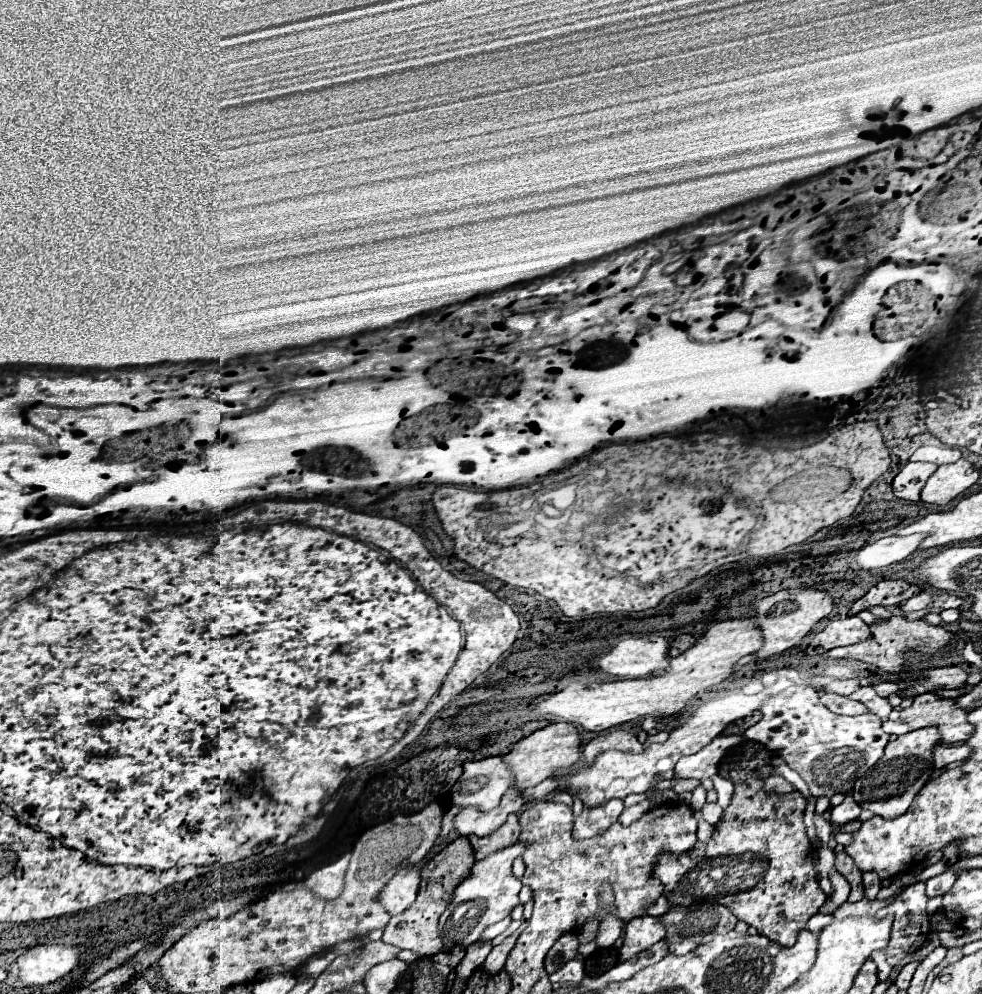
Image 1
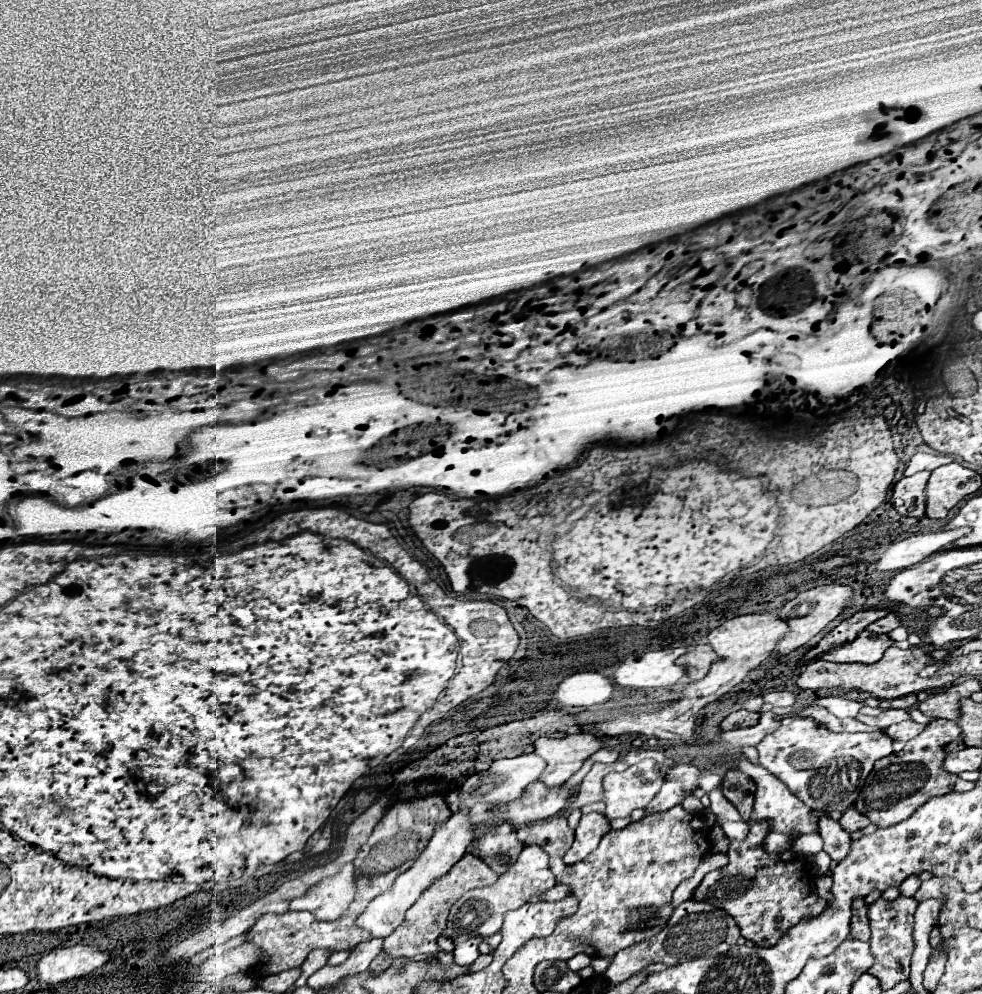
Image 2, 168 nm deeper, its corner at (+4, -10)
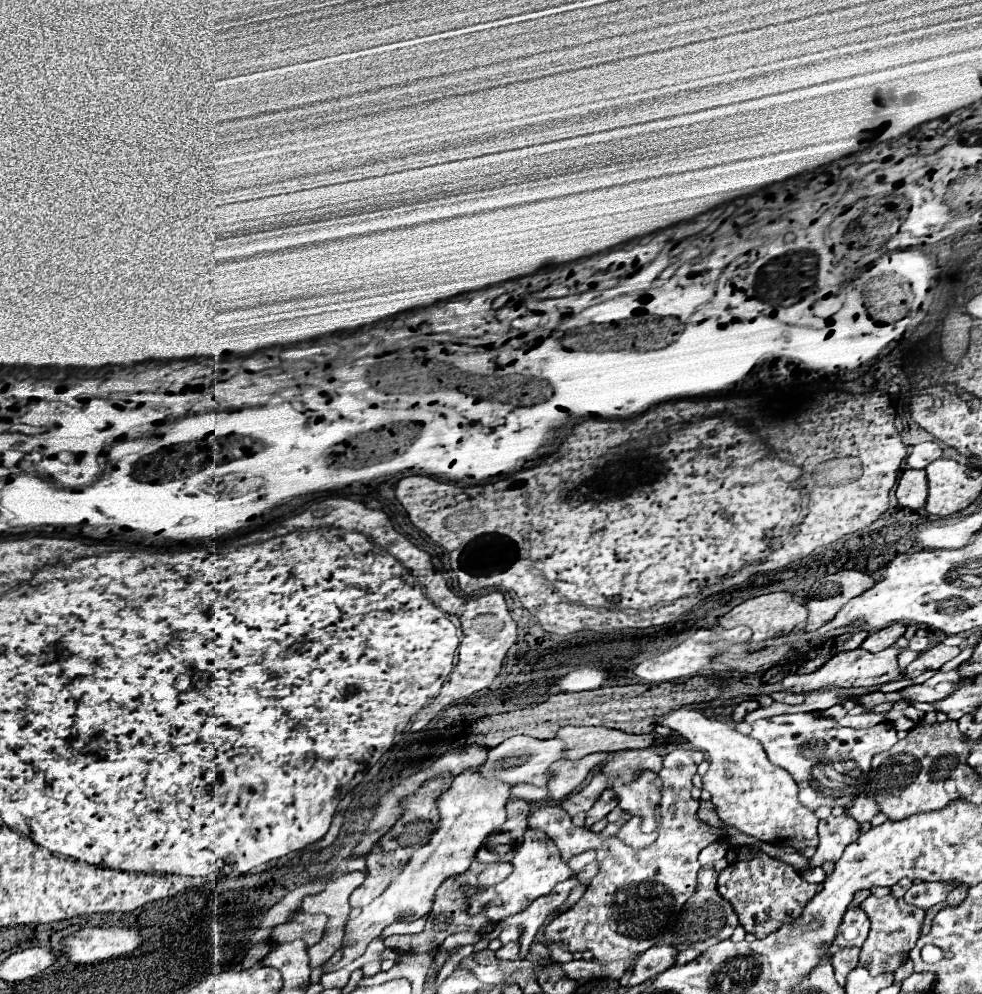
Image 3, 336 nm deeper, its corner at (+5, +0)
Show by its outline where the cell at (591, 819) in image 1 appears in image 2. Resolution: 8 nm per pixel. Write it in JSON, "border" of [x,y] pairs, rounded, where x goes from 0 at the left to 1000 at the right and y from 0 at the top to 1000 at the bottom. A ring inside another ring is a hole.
{"border":[[[609,817],[595,819],[587,833],[587,845],[585,845],[582,853],[578,855],[578,859],[574,861],[574,865],[580,869],[595,865],[609,851],[609,845],[613,845],[613,841],[619,835],[621,835],[619,825],[613,819],[609,819]]]}

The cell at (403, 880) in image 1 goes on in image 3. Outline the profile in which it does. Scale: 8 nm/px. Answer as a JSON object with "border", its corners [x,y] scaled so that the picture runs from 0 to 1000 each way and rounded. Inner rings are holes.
{"border":[[[474,775],[471,779],[463,781],[459,793],[445,805],[449,823],[439,845],[421,859],[421,863],[408,873],[408,877],[388,901],[370,911],[368,920],[353,928],[347,970],[355,970],[366,964],[374,950],[384,944],[392,932],[406,926],[425,926],[437,920],[443,895],[449,891],[449,887],[457,881],[474,877],[484,865],[484,857],[494,847],[494,843],[514,827],[514,807],[518,805],[518,793],[518,789],[490,783],[488,775]]]}

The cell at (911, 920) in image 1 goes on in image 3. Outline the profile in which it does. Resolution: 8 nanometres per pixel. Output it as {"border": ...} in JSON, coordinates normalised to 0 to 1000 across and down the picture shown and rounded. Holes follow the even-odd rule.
{"border":[[[907,899],[901,901],[901,903],[885,901],[877,909],[877,913],[885,922],[885,926],[887,926],[887,938],[885,938],[885,944],[877,952],[875,970],[881,972],[883,976],[887,976],[887,980],[911,978],[924,966],[926,956],[936,946],[936,934],[940,930],[942,915],[932,913],[932,911],[926,911],[922,905],[909,903]]]}

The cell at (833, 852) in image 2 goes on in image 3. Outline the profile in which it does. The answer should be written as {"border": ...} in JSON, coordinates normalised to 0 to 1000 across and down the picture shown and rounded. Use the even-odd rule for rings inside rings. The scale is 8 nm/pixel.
{"border":[[[844,821],[842,825],[834,827],[834,853],[826,863],[824,873],[836,871],[842,865],[852,865],[858,855],[873,843],[875,829],[865,821]]]}

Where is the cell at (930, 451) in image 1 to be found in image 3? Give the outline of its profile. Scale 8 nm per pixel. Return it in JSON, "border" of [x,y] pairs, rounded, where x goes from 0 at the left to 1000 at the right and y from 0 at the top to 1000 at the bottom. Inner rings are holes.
{"border":[[[940,445],[930,449],[928,457],[924,459],[924,469],[926,471],[942,471],[944,467],[948,467],[950,463],[958,461],[960,453],[954,445]]]}

